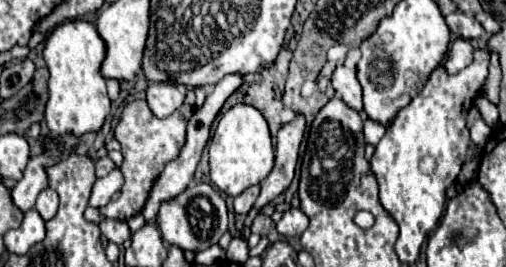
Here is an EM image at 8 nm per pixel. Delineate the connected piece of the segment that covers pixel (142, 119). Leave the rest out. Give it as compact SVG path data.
M137 99L137 101L131 101L129 105L125 105L125 109L121 113L121 119L115 127L115 139L121 143L123 163L117 167L109 157L101 157L95 163L97 177L105 177L109 171L121 169L121 173L125 177L125 183L121 187L119 197L109 201L105 207L87 207L85 209L85 219L89 219L91 223L101 223L101 219L105 219L105 217L109 217L109 219L131 219L133 215L141 213L141 209L147 201L147 195L153 187L153 181L159 177L163 167L179 155L179 151L185 143L185 127L187 127L187 121L191 119L191 115L193 115L193 107L187 105L187 103L181 105L167 119L157 119L149 111L147 101L143 101L143 99Z

